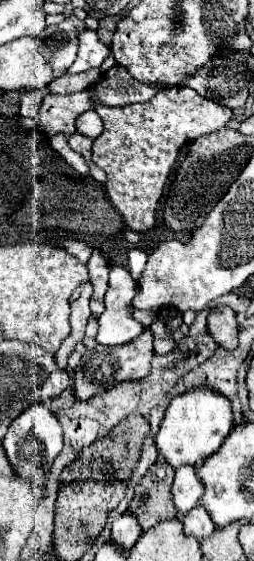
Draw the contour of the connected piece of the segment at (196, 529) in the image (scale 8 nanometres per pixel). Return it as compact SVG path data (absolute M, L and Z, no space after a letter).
M194 507L188 513L180 515L180 521L184 525L184 533L190 535L190 537L198 537L198 539L212 535L212 531L216 527L210 521L210 515L202 507Z

